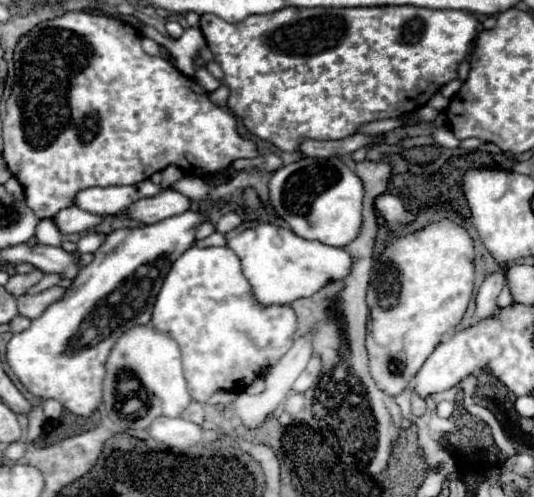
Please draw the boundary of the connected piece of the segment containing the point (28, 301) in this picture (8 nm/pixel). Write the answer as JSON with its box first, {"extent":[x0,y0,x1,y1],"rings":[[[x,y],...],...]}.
{"extent":[16,286,64,320],"rings":[[[52,286],[38,294],[22,294],[16,300],[18,312],[30,320],[38,318],[38,314],[42,314],[42,310],[46,310],[46,306],[50,306],[50,302],[56,302],[58,298],[62,298],[62,294],[64,294],[62,286]]]}

